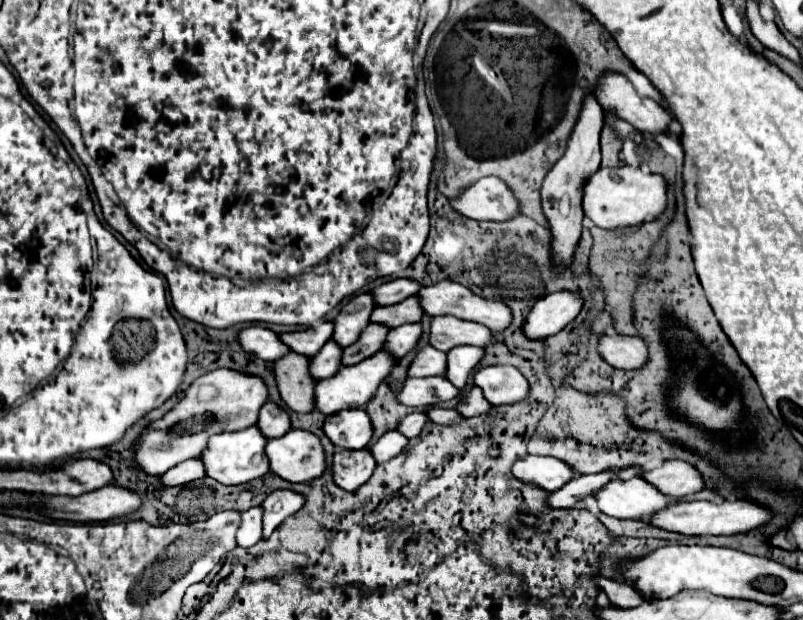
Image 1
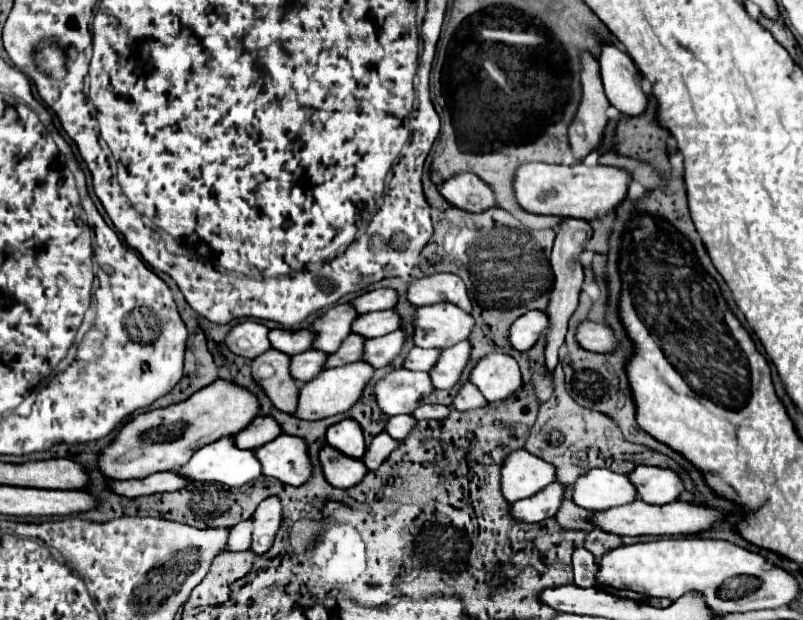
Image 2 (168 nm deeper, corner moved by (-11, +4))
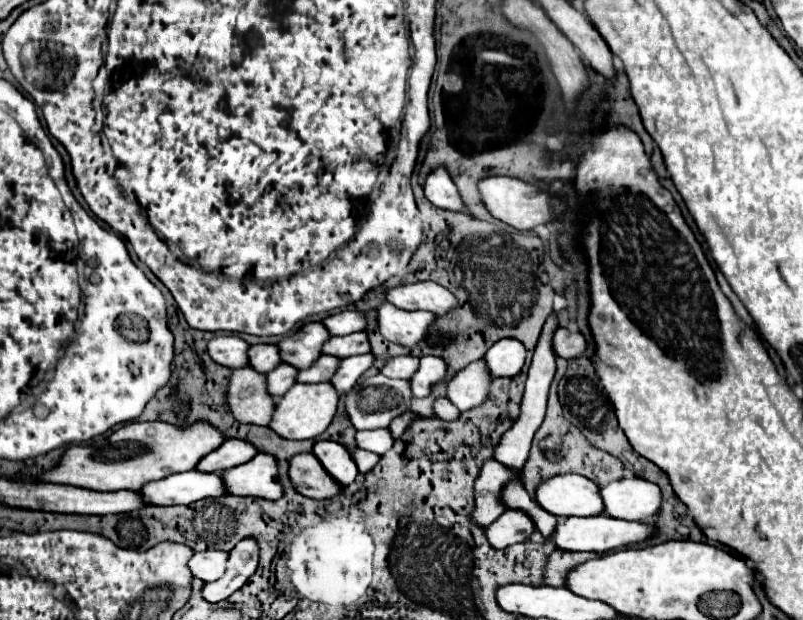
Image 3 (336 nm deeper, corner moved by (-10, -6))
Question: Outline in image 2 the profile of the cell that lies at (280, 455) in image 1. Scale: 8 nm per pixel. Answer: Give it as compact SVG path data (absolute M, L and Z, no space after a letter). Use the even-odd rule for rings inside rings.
M280 435L256 449L256 459L262 465L262 475L274 477L286 485L302 485L312 475L306 443L300 437Z

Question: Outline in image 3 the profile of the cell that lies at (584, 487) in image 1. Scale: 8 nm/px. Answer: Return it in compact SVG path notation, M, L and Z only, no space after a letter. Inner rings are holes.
M507 509L495 523L491 523L485 533L487 539L491 543L491 547L495 549L505 549L509 545L521 543L525 539L529 539L535 531L535 523L533 519L525 513L525 511L511 511Z

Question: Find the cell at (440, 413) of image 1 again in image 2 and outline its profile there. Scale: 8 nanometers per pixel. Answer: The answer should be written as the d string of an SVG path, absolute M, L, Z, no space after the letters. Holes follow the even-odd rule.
M420 405L412 413L412 417L416 417L418 421L420 419L446 419L448 413L450 413L450 409L444 407L444 405Z

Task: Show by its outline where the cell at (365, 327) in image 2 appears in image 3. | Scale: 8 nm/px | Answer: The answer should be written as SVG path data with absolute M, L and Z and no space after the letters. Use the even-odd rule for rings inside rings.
M367 331L343 335L343 337L331 337L323 347L323 353L335 355L341 359L353 357L353 355L363 355L369 351L371 351L371 345L369 345L369 333Z

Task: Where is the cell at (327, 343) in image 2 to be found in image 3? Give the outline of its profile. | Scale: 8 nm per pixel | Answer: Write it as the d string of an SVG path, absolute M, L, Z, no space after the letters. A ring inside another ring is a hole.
M307 323L297 333L283 339L279 349L285 363L299 369L309 369L321 357L321 349L329 339L331 333L323 323Z

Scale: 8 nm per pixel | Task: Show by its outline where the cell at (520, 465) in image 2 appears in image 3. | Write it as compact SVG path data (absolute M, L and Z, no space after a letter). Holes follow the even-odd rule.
M489 459L475 481L475 511L473 519L487 527L491 525L501 513L507 511L505 503L501 501L501 493L505 485L515 477L519 471L511 471L511 467L503 467L503 463L495 463L495 459Z

